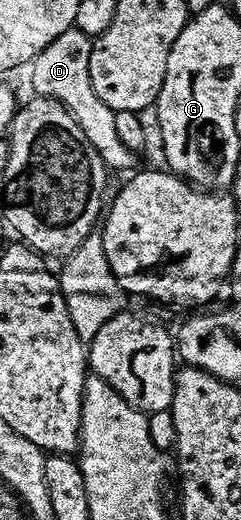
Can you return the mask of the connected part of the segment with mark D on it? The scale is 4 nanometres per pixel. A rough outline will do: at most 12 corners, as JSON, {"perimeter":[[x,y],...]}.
{"perimeter":[[59,33],[29,74],[68,108],[106,168],[134,170],[116,112],[90,81],[92,38]]}

